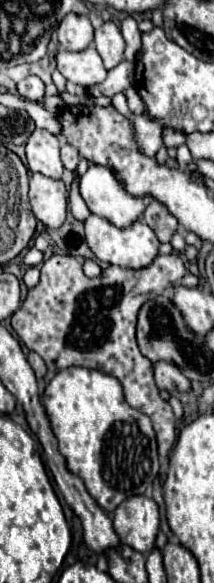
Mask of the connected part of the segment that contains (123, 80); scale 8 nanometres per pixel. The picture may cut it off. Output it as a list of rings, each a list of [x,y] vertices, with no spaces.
[[[123,60],[117,64],[113,70],[109,70],[107,78],[91,88],[91,94],[95,98],[99,96],[113,96],[117,92],[125,92],[129,86],[133,86],[133,74],[135,74],[135,64],[129,60]]]

